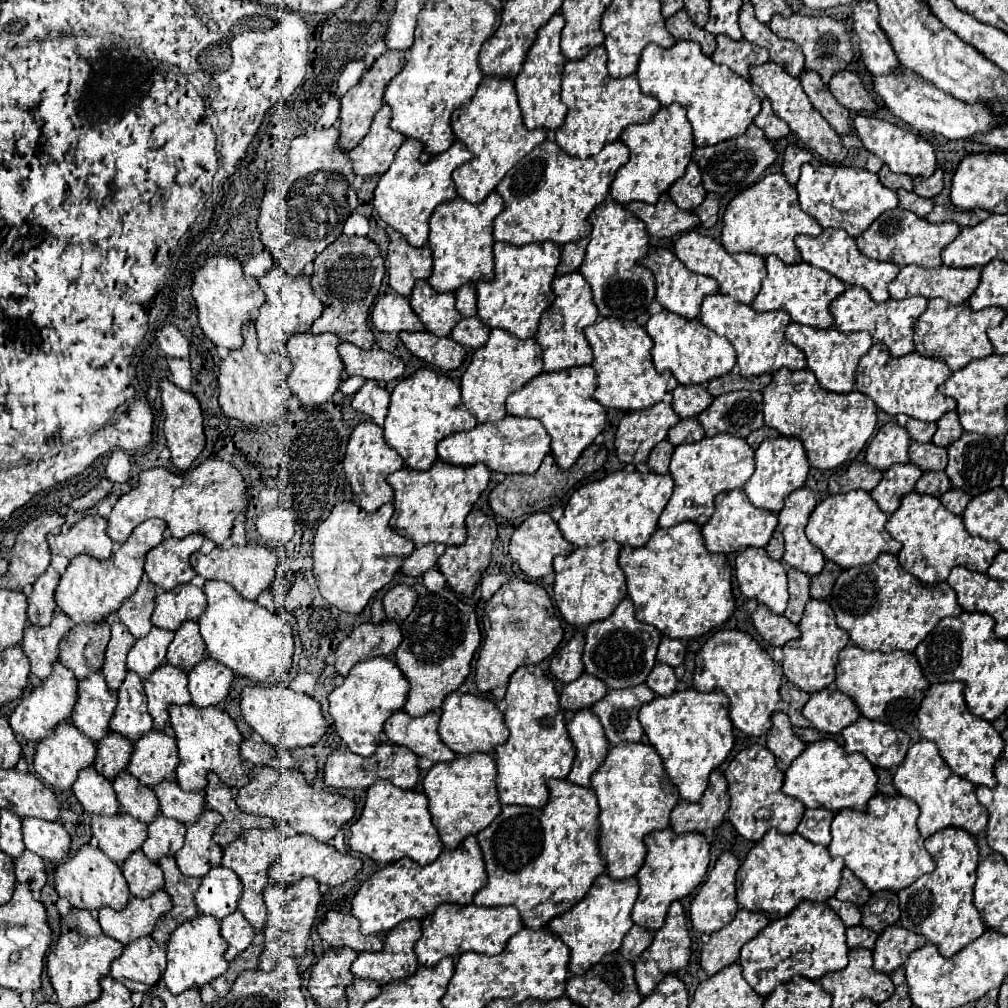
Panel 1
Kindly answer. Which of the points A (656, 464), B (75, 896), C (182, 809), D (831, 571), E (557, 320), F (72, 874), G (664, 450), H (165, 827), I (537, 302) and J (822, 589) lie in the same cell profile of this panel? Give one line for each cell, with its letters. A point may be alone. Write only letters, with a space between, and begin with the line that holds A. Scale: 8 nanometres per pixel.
A G
B F
C
D J
E
H
I

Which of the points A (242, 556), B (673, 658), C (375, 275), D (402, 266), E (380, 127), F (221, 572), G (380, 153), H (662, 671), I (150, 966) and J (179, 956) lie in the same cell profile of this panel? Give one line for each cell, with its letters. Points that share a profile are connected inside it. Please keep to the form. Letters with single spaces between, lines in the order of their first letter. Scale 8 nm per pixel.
A F
B
C
D
E G
H
I
J

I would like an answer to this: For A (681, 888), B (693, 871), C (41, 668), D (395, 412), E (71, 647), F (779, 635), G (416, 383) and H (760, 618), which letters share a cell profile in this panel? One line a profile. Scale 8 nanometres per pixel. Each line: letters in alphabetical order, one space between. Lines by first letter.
A B
C
D G
E
F H

